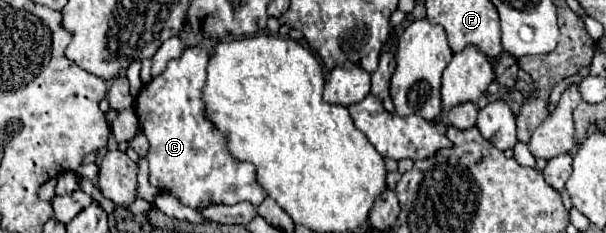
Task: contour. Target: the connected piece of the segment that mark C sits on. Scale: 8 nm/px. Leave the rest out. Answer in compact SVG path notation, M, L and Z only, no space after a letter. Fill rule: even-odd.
M187 48L181 58L171 60L167 70L145 84L135 98L135 114L141 132L149 140L149 182L161 192L171 194L183 206L207 208L211 204L251 202L259 206L265 200L265 190L255 180L255 168L249 162L237 162L225 148L221 132L213 132L201 108L201 88L209 54L199 48Z

